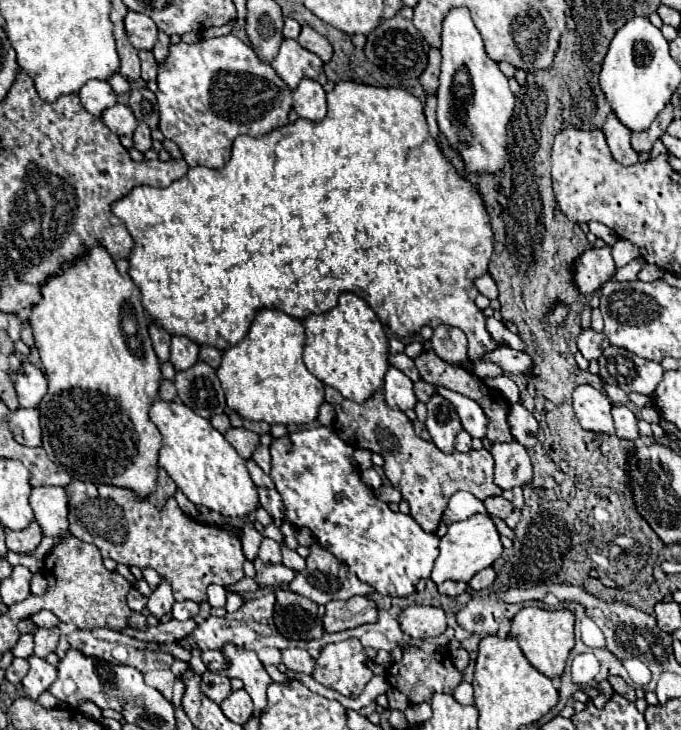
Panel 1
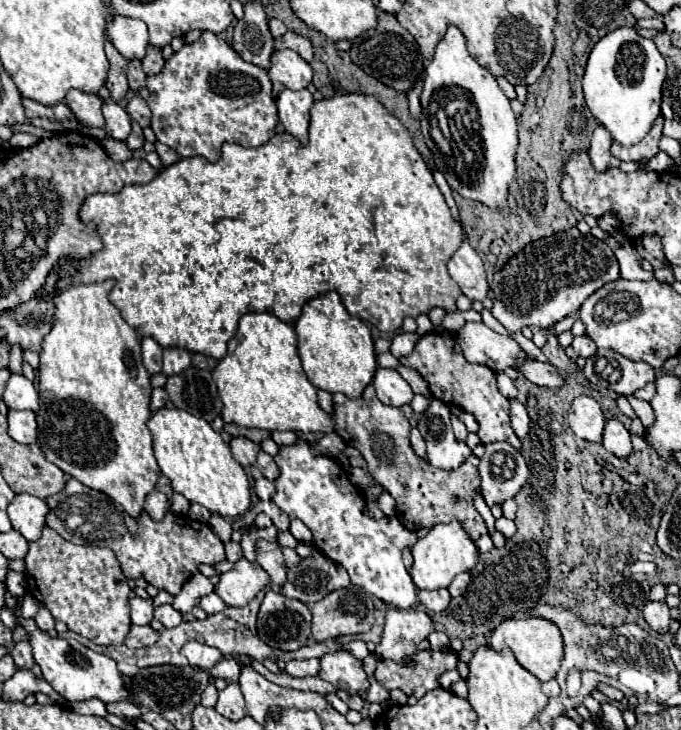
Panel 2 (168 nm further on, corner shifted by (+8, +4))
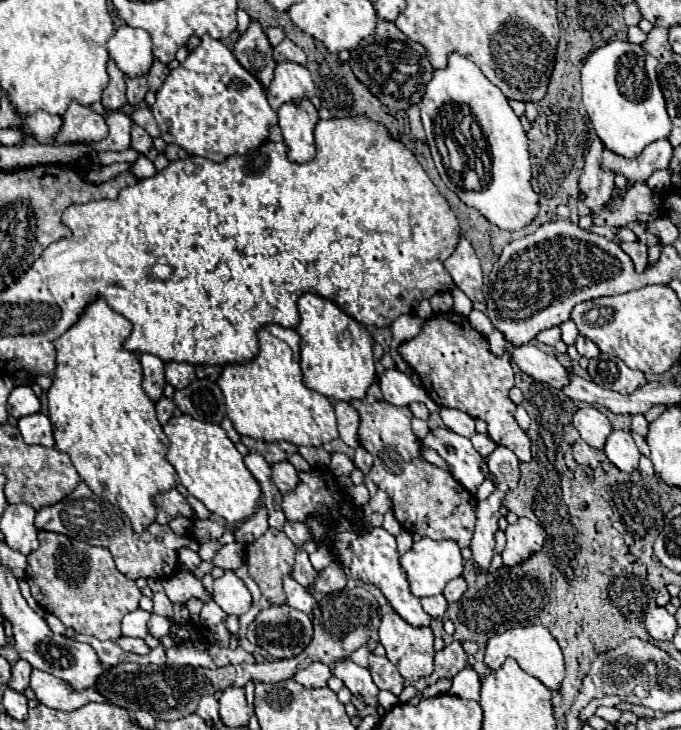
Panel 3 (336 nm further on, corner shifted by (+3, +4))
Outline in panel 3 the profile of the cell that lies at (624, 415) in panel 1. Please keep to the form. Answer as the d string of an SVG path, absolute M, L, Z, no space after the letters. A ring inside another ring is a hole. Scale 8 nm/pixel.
M612 431L604 445L604 453L620 471L638 469L640 451L636 449L632 435L626 431Z

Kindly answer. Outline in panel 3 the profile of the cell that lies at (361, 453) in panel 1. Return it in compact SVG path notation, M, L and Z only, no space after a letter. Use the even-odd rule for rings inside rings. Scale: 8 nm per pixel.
M358 447L358 449L356 449L356 455L354 455L354 463L356 463L356 467L366 475L366 473L370 471L370 467L372 467L372 457L370 457L370 453L368 453L366 449Z

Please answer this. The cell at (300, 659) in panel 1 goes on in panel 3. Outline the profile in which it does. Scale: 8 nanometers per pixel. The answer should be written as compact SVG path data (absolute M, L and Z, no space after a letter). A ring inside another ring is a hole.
M316 661L316 663L310 663L306 669L298 671L294 675L294 681L298 681L300 685L304 685L308 689L312 689L312 687L326 687L326 681L330 679L330 675L332 675L330 667L326 663Z

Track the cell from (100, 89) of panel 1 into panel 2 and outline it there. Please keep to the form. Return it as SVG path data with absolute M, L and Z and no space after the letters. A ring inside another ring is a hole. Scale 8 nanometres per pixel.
M71 89L65 103L79 123L83 123L87 127L101 127L101 129L105 127L105 121L103 121L103 115L101 115L103 101L97 95Z

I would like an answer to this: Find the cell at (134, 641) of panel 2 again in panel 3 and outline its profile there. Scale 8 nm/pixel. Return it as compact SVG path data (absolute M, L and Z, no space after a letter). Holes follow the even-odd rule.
M120 637L116 643L118 643L124 651L132 651L132 653L138 653L138 655L150 653L150 647L148 647L146 641L140 639L140 637Z

